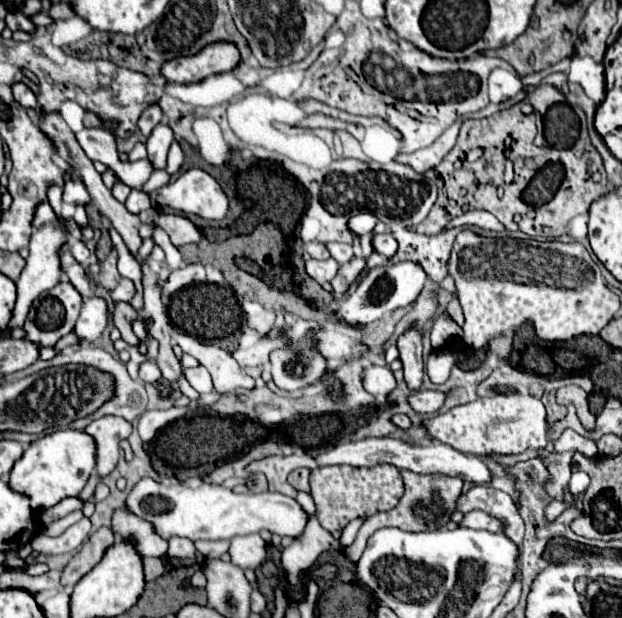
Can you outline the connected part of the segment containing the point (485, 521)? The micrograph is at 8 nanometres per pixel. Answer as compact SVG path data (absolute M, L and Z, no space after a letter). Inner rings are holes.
M471 511L471 513L465 513L463 515L463 521L459 523L461 527L473 527L473 529L485 529L485 531L491 531L491 533L497 533L503 529L503 523L489 517L487 513L483 511Z

